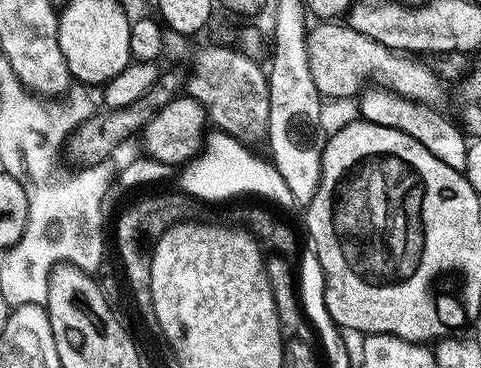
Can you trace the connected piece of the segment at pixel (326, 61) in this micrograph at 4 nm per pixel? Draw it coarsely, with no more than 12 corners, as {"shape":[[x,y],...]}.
{"shape":[[346,22],[308,34],[310,75],[324,98],[375,82],[435,105],[442,81],[427,63]]}

